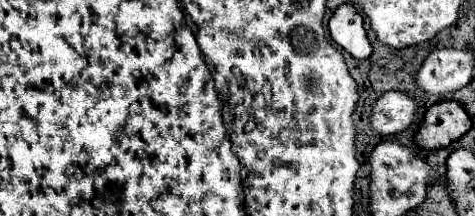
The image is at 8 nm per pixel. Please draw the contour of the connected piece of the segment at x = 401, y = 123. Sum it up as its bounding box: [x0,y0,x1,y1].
[371,91,417,135]

